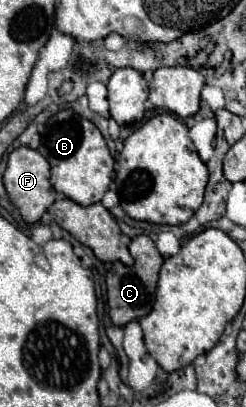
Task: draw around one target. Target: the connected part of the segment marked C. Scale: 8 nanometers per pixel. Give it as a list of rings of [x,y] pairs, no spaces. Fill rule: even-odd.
[[[137,235],[135,239],[131,239],[129,251],[135,259],[135,265],[127,267],[123,263],[115,263],[113,269],[107,273],[109,317],[119,327],[127,325],[129,321],[137,321],[139,317],[143,317],[151,311],[151,303],[155,299],[155,287],[157,287],[157,279],[159,279],[159,269],[161,269],[161,263],[163,263],[161,253],[157,251],[153,239],[149,239],[147,235]]]

